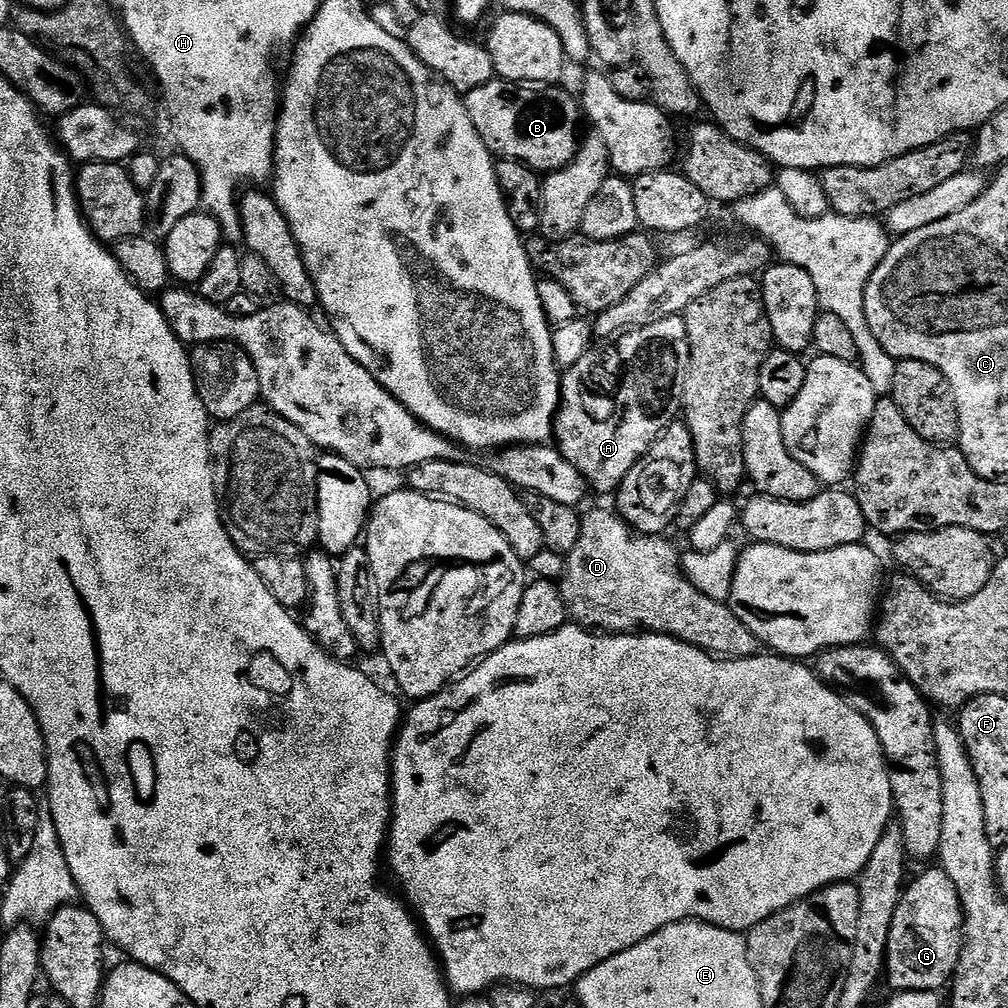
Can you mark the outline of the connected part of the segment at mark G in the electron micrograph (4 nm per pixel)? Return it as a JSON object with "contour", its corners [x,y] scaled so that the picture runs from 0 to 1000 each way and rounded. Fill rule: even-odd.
{"contour":[[[926,859],[917,865],[909,874],[902,876],[891,895],[891,903],[887,903],[887,915],[883,919],[881,945],[877,951],[879,976],[891,984],[933,984],[943,977],[948,959],[952,953],[952,943],[956,938],[956,904],[950,891],[950,883],[946,875],[937,866],[936,861]]]}

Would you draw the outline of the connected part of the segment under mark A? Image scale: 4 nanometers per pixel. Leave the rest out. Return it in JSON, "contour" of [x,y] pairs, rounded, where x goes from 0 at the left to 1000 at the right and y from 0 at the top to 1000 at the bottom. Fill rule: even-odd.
{"contour":[[[678,313],[660,315],[657,319],[650,319],[645,323],[630,325],[619,330],[618,333],[610,338],[610,341],[612,346],[603,345],[607,343],[595,343],[599,345],[594,345],[594,343],[588,344],[577,355],[573,355],[573,359],[569,359],[567,365],[563,366],[559,370],[556,385],[556,406],[552,409],[552,419],[550,422],[550,437],[559,452],[586,479],[588,476],[593,487],[604,488],[604,490],[610,489],[614,485],[615,479],[621,474],[621,470],[625,470],[625,466],[629,466],[631,459],[645,447],[649,442],[649,438],[653,438],[655,432],[665,422],[672,420],[679,403],[679,388],[681,387],[683,368],[687,358],[687,341],[683,337],[683,327]]]}

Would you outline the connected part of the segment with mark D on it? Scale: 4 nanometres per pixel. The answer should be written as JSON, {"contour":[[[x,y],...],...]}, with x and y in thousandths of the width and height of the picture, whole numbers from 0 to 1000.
{"contour":[[[591,504],[577,516],[575,533],[566,548],[563,549],[563,564],[560,567],[558,582],[560,595],[570,618],[600,629],[618,629],[632,625],[657,627],[672,631],[698,647],[714,653],[748,651],[755,646],[754,635],[744,626],[719,596],[709,595],[689,583],[674,563],[667,561],[667,540],[658,531],[643,532],[622,520],[610,507]]]}

